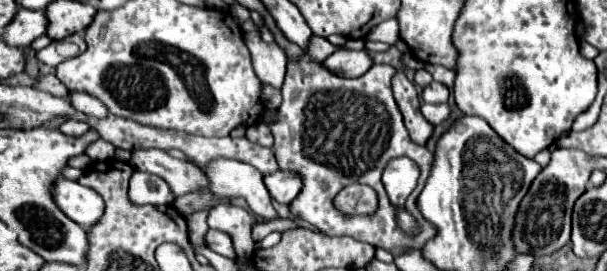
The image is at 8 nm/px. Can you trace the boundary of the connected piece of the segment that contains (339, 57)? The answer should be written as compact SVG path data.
M336 49L326 61L326 67L342 77L360 77L364 75L372 65L372 57L368 51L352 51L352 49Z

